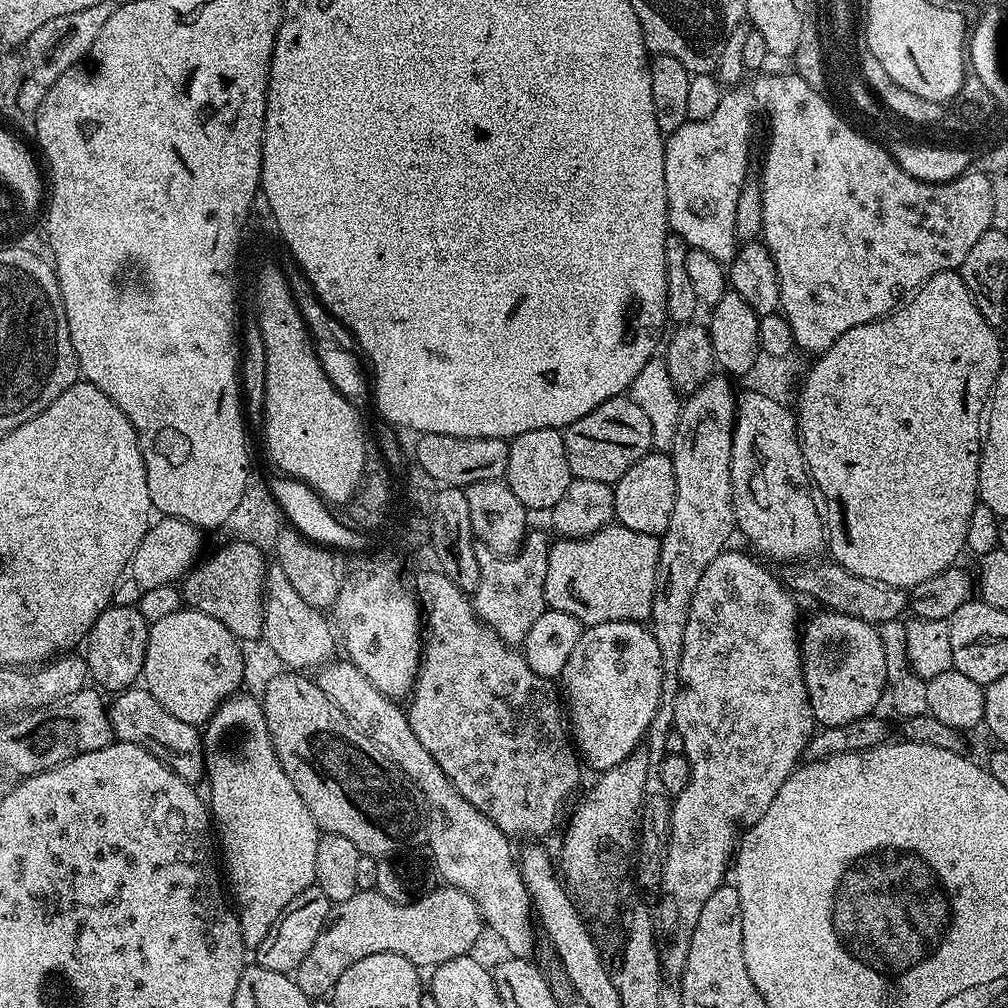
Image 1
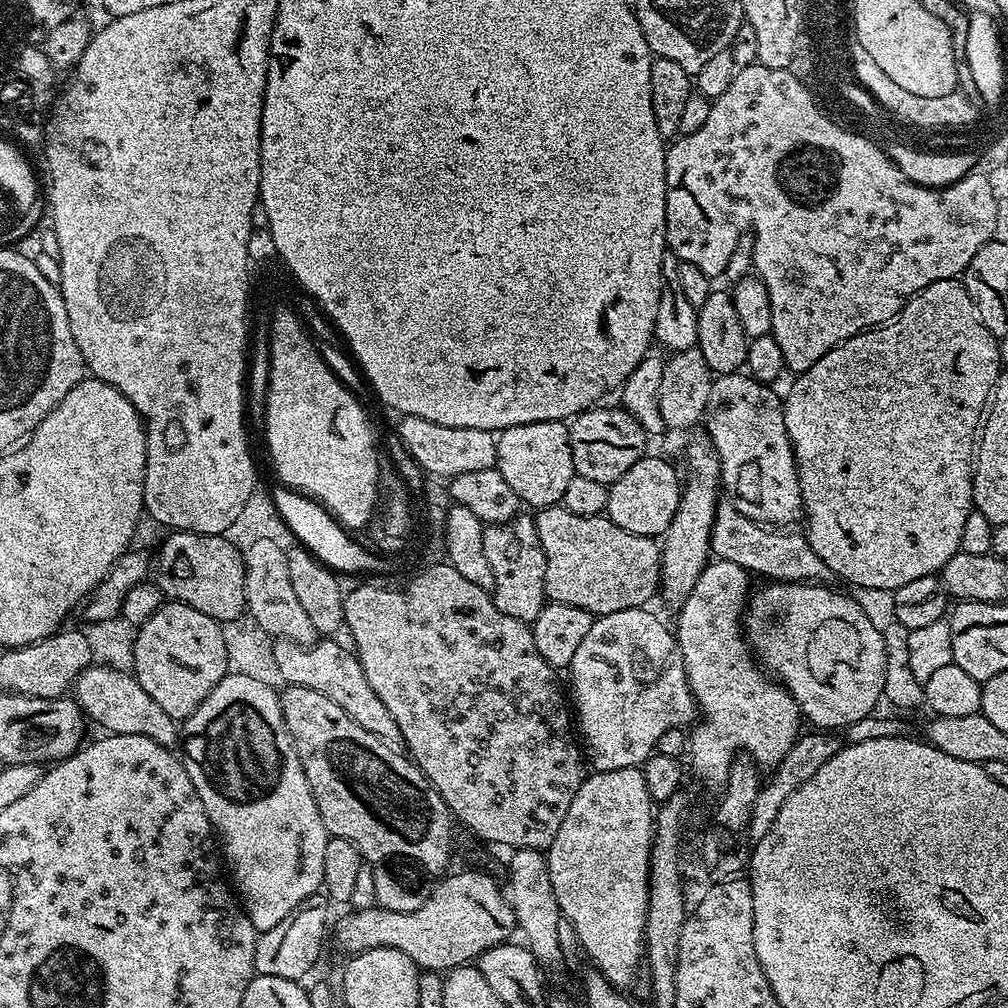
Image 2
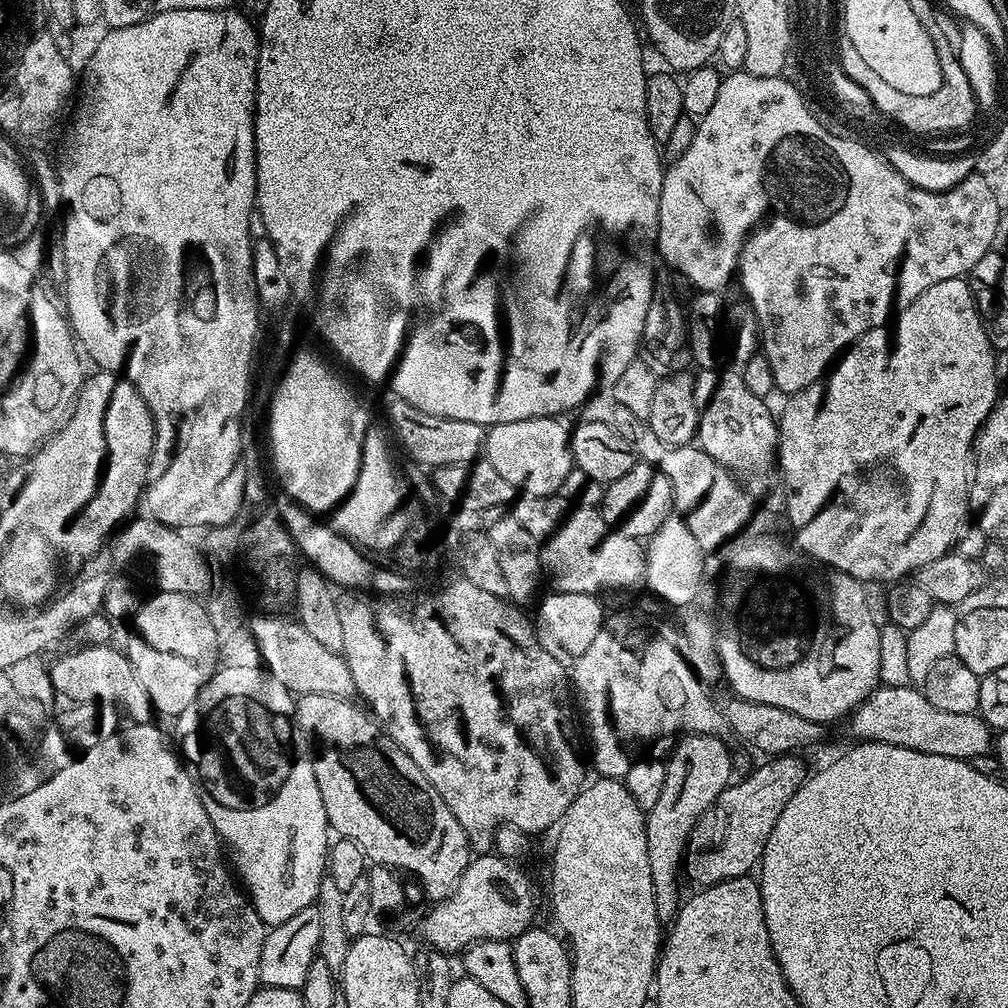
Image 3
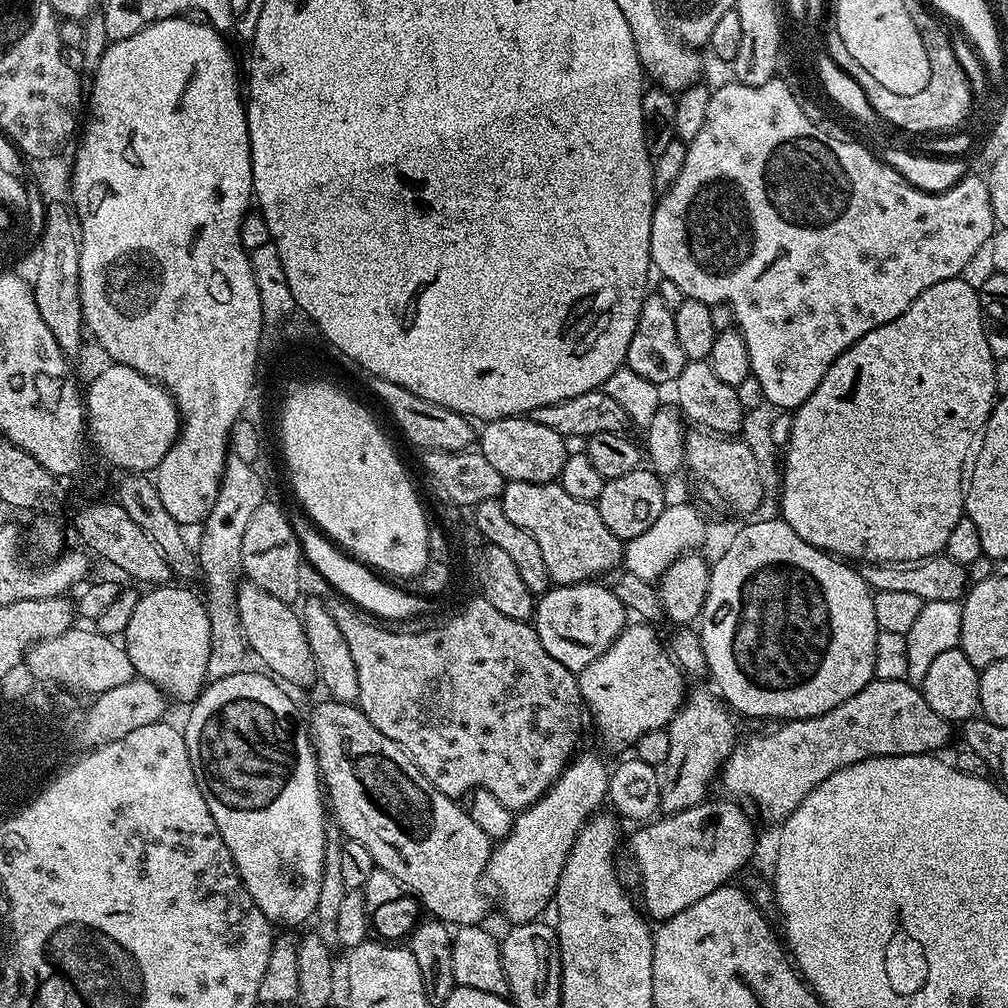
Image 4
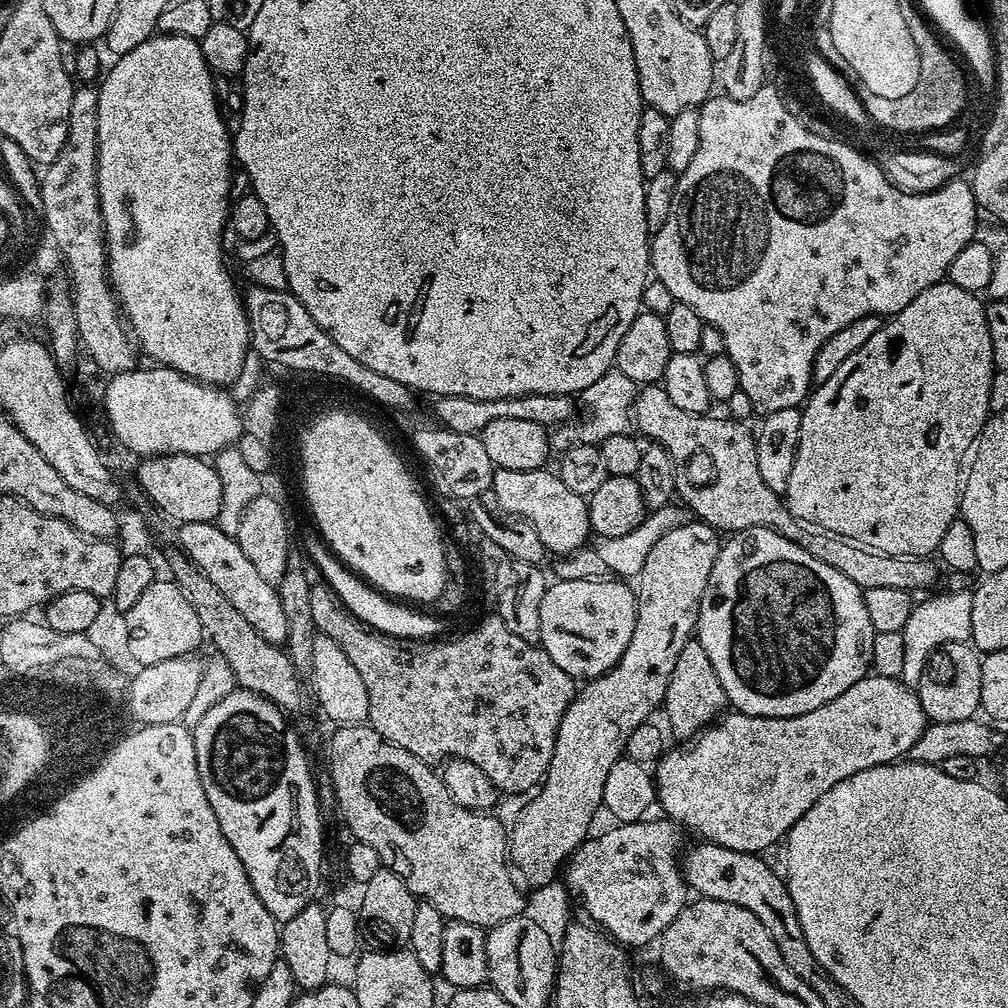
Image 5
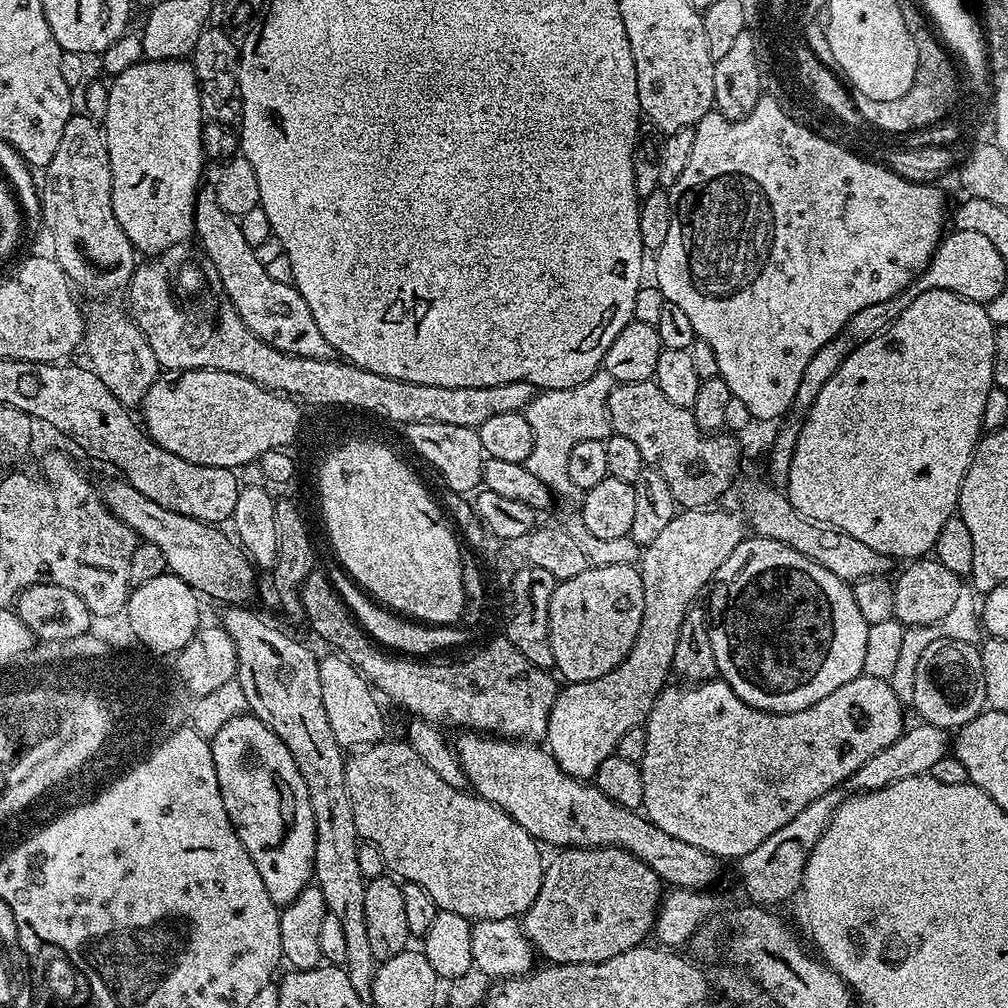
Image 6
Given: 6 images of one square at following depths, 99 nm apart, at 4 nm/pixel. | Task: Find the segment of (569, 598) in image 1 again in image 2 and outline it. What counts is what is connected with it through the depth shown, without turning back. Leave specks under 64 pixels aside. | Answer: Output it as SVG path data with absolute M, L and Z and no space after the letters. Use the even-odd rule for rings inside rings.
M563 506L541 508L535 513L534 519L542 554L546 554L544 595L551 603L578 606L597 618L618 610L643 608L652 595L657 595L660 586L661 545L653 537L630 534L630 530L614 526L607 515L579 516Z

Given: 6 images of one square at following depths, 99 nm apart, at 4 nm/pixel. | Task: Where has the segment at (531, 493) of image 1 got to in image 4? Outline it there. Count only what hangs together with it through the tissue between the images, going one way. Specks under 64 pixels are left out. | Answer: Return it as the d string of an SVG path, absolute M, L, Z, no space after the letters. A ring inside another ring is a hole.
M522 416L487 421L478 432L478 450L484 455L486 462L490 462L490 466L494 466L498 474L502 474L505 482L553 483L570 455L570 448L564 444L567 444L565 437Z

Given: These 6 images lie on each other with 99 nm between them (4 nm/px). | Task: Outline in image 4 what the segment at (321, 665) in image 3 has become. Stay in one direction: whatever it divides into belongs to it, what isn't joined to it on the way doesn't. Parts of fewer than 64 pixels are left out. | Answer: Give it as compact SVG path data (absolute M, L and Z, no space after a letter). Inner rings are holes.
M260 582L241 583L236 589L236 605L240 611L240 625L248 642L251 655L257 656L263 667L285 685L308 684L315 681L318 669L306 642L303 619L277 593L269 592Z

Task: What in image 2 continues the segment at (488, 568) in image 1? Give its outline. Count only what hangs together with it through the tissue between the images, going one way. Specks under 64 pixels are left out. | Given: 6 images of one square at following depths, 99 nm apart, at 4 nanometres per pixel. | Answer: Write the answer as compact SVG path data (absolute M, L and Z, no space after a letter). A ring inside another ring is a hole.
M518 514L505 524L487 525L482 534L482 547L486 549L490 570L494 570L494 586L490 590L492 601L502 614L510 614L510 618L518 618L522 623L531 625L546 603L546 554L542 554L535 519L524 515Z

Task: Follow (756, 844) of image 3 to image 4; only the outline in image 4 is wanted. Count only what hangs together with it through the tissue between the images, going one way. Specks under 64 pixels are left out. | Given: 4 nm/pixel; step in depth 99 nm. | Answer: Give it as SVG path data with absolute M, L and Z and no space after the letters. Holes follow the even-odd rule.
M732 798L723 799L709 799L637 827L640 829L632 836L632 860L640 879L638 900L653 921L666 921L686 910L686 906L694 906L698 898L706 898L706 894L725 887L731 881L728 879L742 871L755 854L753 817L744 813L743 803Z

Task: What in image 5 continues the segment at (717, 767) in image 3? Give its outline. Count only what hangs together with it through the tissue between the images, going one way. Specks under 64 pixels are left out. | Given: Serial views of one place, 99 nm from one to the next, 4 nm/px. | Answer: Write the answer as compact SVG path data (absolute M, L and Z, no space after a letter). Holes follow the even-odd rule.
M693 638L682 646L682 654L678 654L678 662L674 662L674 674L668 683L664 695L662 712L668 715L667 727L677 736L677 741L688 742L705 727L717 719L729 707L726 690L722 690L722 682L718 682L718 674L706 650L700 645L699 639Z

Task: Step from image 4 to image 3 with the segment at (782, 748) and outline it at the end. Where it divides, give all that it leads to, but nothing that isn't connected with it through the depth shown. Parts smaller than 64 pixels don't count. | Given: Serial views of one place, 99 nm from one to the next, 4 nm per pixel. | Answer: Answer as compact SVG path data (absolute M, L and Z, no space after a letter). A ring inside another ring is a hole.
M877 686L873 692L864 699L855 712L850 717L850 723L852 723L852 732L856 735L855 739L860 742L867 742L870 740L877 740L883 744L889 744L890 746L902 746L903 748L909 748L910 750L918 750L922 754L942 754L942 758L958 758L959 760L967 760L971 762L974 758L979 756L987 756L993 751L994 748L994 732L989 728L985 720L980 719L976 712L970 714L950 714L946 710L938 710L938 706L934 706L934 702L930 702L930 698L926 698L923 691L916 686Z

